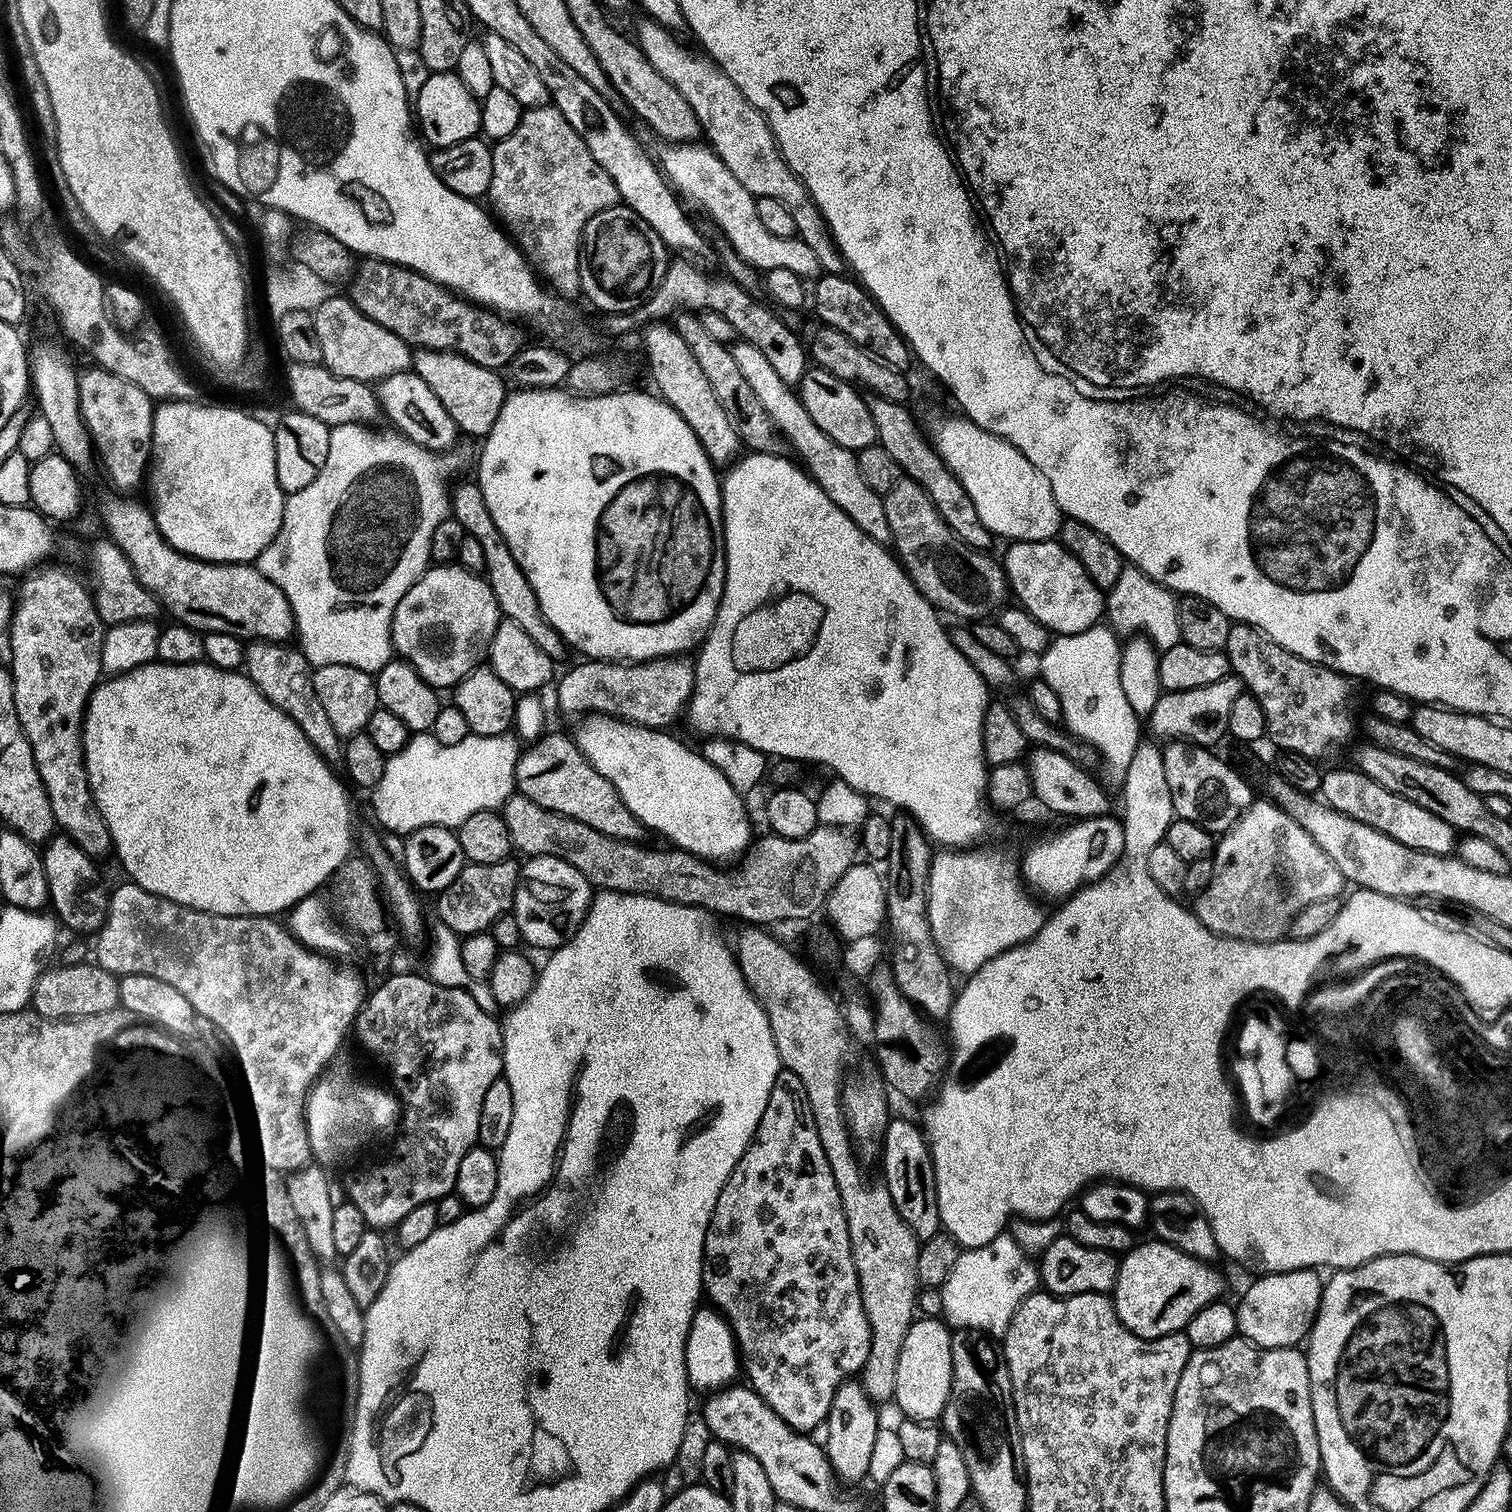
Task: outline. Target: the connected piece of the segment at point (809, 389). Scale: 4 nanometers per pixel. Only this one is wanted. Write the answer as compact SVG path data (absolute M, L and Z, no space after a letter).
M823 370L813 371L809 371L800 381L798 395L806 406L806 414L814 418L814 426L818 426L818 430L822 430L826 438L838 442L838 446L848 448L855 453L875 445L877 443L876 427L868 409L869 401L863 400L849 381L840 380Z

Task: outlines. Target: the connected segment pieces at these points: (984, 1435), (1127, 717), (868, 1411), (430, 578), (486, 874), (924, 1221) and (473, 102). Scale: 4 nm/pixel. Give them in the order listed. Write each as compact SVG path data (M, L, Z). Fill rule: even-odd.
M956 1330L952 1332L952 1389L950 1390L950 1398L946 1402L944 1415L942 1417L943 1435L947 1437L947 1439L955 1442L958 1446L958 1450L962 1450L962 1456L966 1458L966 1460L980 1460L980 1462L988 1462L988 1464L990 1464L990 1460L998 1460L998 1454L1000 1454L1000 1450L1002 1450L1004 1446L1006 1446L1006 1452L1008 1452L1008 1454L1014 1454L1014 1452L1008 1450L1008 1448L1010 1448L1010 1438L1012 1438L1014 1434L1020 1434L1020 1428L1008 1428L1010 1424L1016 1421L1016 1404L1012 1401L1012 1383L1008 1377L1008 1367L1004 1361L1001 1349L997 1347L997 1345L995 1348L992 1344L995 1344L993 1337L989 1336L987 1332L973 1332L971 1330Z
M1089 626L1076 636L1057 635L1052 652L1045 651L1044 680L1049 689L1056 692L1060 700L1063 723L1069 724L1071 735L1091 746L1104 759L1108 776L1120 786L1136 747L1142 742L1140 724L1134 710L1127 701L1119 681L1121 641L1111 627Z
M856 1378L845 1379L834 1396L826 1421L826 1429L828 1428L826 1451L828 1461L832 1463L832 1468L841 1481L849 1480L850 1483L856 1484L872 1471L874 1442L882 1427L882 1421L875 1407L877 1408L877 1405L869 1396L868 1389Z
M453 562L432 566L396 602L392 615L392 648L399 659L407 660L414 671L437 690L455 689L481 663L486 645L496 633L498 609L487 579Z
M509 858L493 864L465 863L452 884L435 897L439 923L444 924L460 938L475 932L487 932L496 920L513 911L515 890L520 884L521 865Z
M889 1119L888 1129L884 1132L884 1177L882 1183L888 1189L890 1198L902 1214L902 1222L910 1226L916 1239L923 1242L941 1235L942 1225L938 1214L936 1197L936 1179L932 1151L928 1149L928 1140L919 1123L911 1124L908 1120Z
M455 71L425 75L420 89L414 92L414 120L425 145L439 150L463 140L473 139L481 131L481 101L462 82ZM424 135L424 136L423 136Z

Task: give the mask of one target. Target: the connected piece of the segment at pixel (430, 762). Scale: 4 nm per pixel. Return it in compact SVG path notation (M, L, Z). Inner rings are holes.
M431 731L413 733L408 743L385 759L382 778L371 791L372 808L383 829L402 836L426 826L457 829L472 814L501 809L516 790L516 762L518 748L503 736L482 736L469 733L461 742L446 746Z

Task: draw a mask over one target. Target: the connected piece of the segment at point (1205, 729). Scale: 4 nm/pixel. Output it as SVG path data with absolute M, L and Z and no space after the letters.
M1228 675L1216 683L1202 687L1188 688L1186 691L1162 694L1148 717L1151 732L1163 740L1191 742L1201 747L1212 748L1228 730L1230 707L1233 700L1245 695L1244 683L1233 675Z

